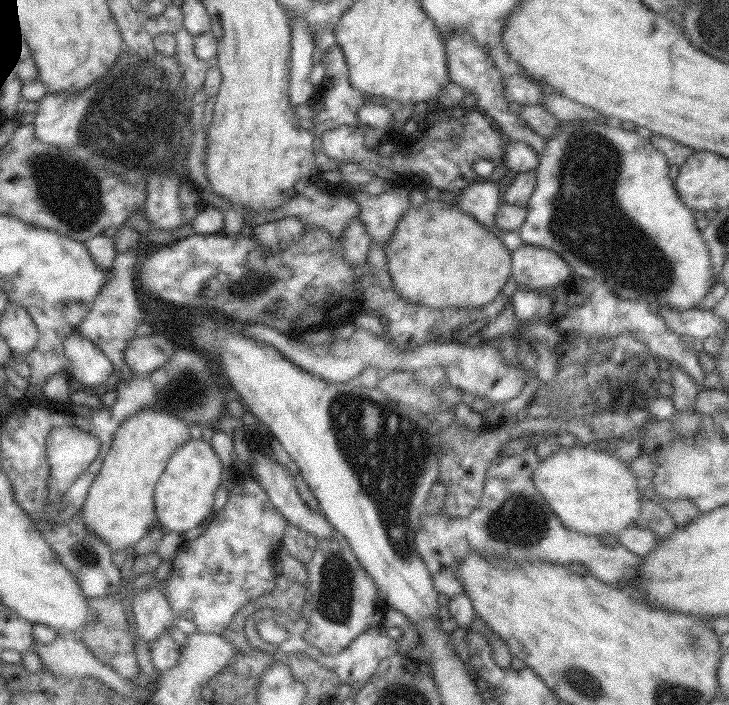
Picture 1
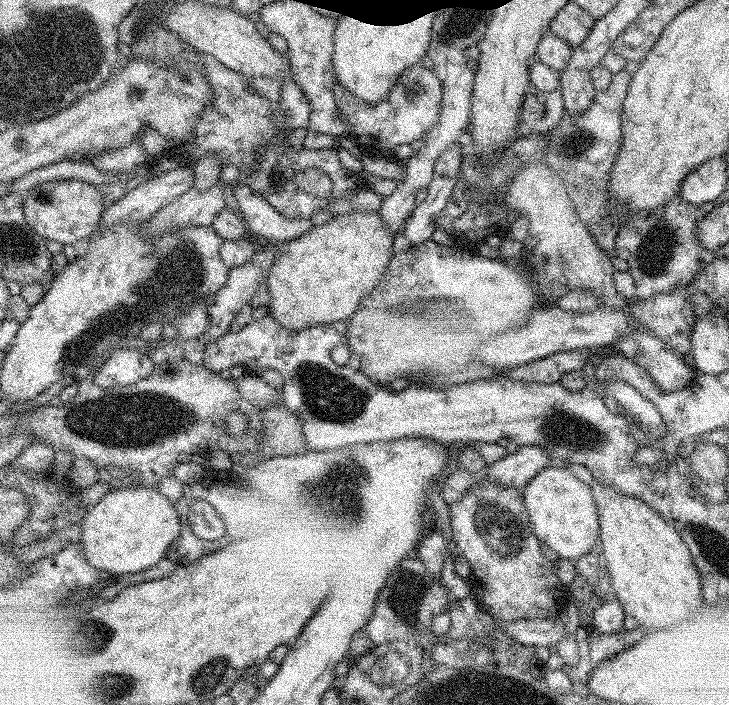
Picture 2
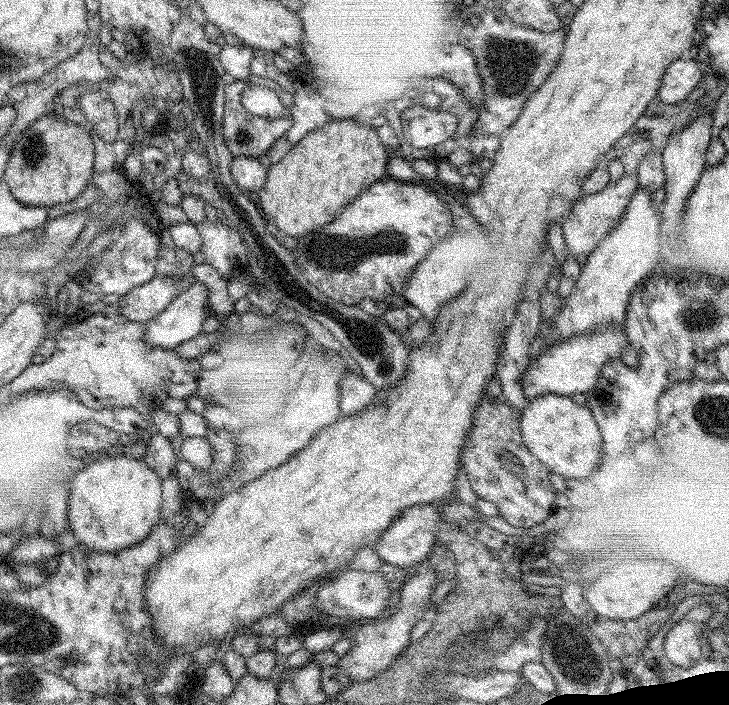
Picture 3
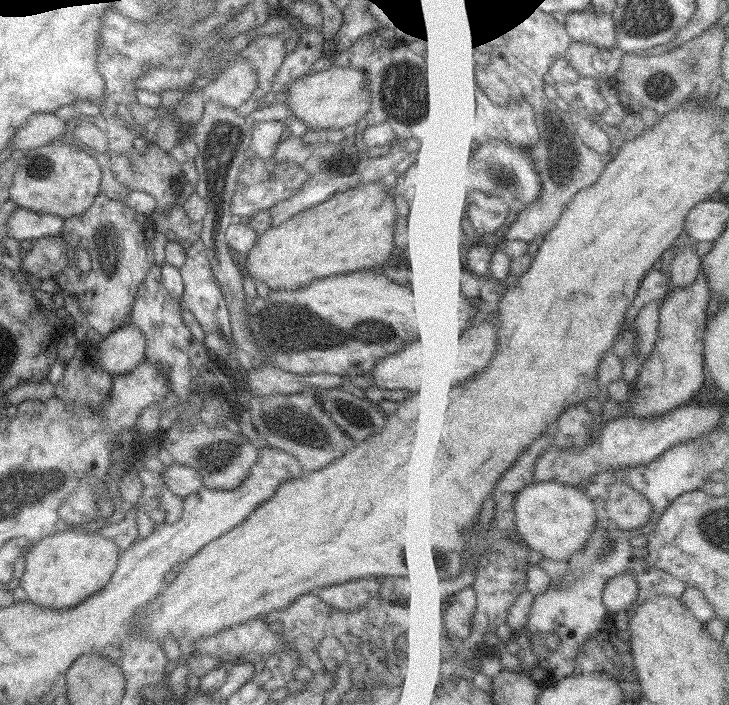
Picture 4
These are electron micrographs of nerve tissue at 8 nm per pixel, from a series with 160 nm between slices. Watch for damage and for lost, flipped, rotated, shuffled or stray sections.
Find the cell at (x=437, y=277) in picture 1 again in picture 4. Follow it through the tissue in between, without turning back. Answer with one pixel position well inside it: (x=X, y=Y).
(x=345, y=233)

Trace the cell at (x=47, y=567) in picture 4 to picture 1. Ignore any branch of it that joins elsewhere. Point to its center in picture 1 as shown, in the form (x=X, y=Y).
(x=590, y=493)

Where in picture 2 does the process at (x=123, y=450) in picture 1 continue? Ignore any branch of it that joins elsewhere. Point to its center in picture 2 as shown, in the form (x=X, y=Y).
(x=647, y=564)

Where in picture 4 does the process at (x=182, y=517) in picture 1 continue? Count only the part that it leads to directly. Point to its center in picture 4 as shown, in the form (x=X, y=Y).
(x=555, y=518)

